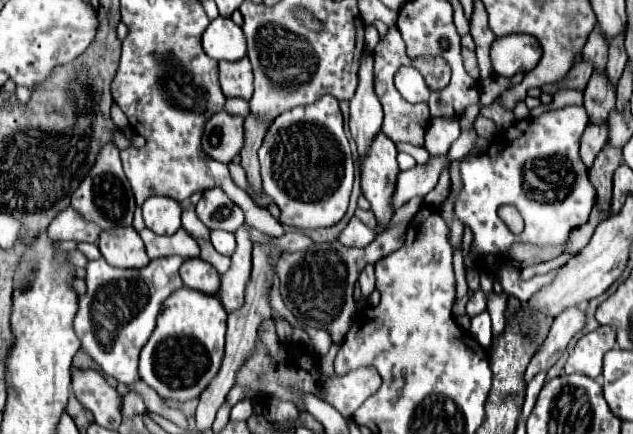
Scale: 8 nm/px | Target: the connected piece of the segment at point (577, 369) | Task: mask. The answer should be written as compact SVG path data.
M599 327L587 335L583 335L567 363L565 363L565 373L583 373L587 377L593 377L597 379L601 375L601 363L603 363L603 355L613 349L617 343L615 343L615 331L611 327Z

